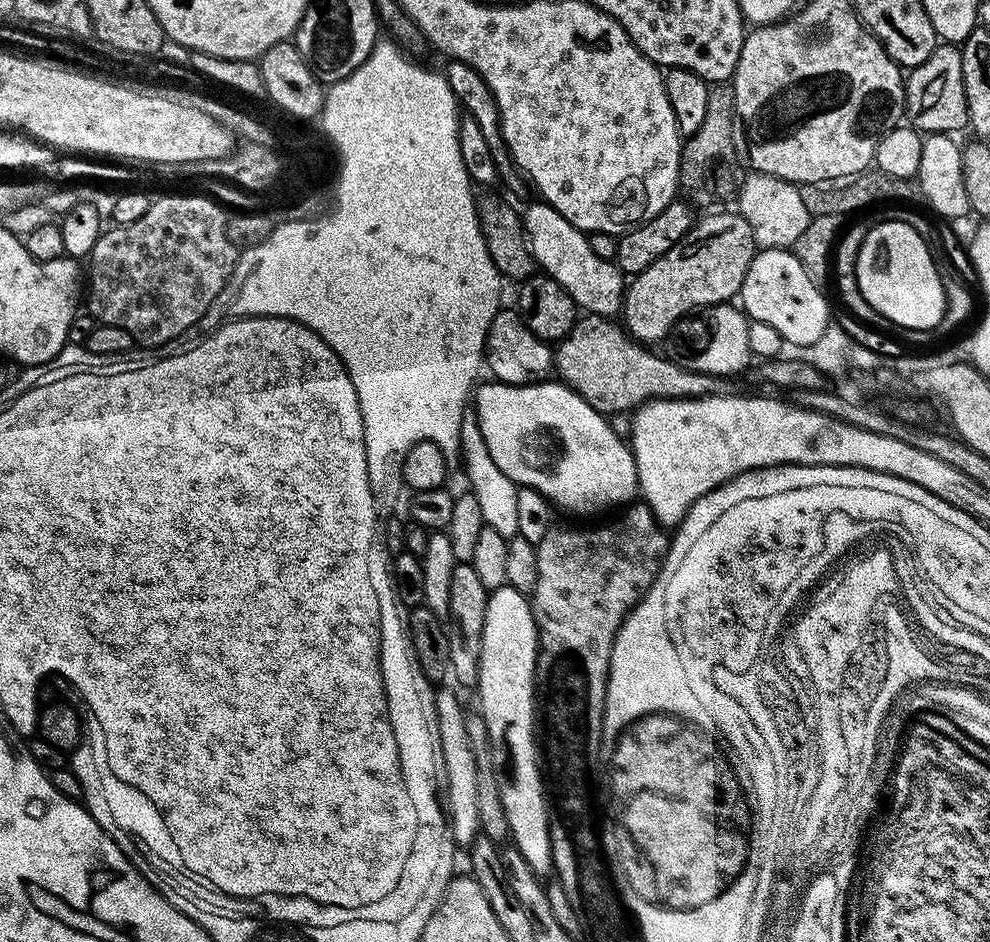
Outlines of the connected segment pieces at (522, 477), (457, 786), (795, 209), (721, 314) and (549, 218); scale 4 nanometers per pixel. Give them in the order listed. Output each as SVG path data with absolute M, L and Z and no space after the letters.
M541 382L539 384L492 384L481 383L474 392L474 407L478 414L478 426L482 426L482 438L486 438L486 446L490 450L490 458L494 458L498 470L506 474L520 488L538 490L557 509L565 508L568 512L600 512L603 508L627 506L637 499L640 483L636 473L636 459L632 457L632 449L627 443L620 441L620 436L608 425L609 417L605 413L594 410L594 406L587 404L574 389L563 382Z
M441 687L437 689L435 706L437 714L437 741L442 750L442 776L445 785L445 803L449 814L449 824L452 838L457 845L468 846L479 835L480 823L478 822L478 788L477 788L477 763L474 759L473 748L466 731L467 713L464 712L457 694Z
M752 170L743 177L738 193L739 200L738 211L746 218L746 222L750 222L757 249L791 249L798 242L798 237L805 232L810 219L799 187L791 184L789 180L765 172Z
M731 303L714 304L695 314L689 314L679 320L666 337L667 355L684 368L695 372L705 372L711 376L735 377L735 372L740 372L747 366L748 360L753 359L750 350L750 334L748 333L749 319L739 307L731 308Z
M537 202L528 209L523 209L522 223L524 225L524 239L528 241L528 253L532 255L535 267L543 275L548 276L570 298L574 298L577 309L593 316L612 318L624 307L624 293L626 291L626 276L611 260L598 258L590 246L588 236L581 232L558 210L549 204Z

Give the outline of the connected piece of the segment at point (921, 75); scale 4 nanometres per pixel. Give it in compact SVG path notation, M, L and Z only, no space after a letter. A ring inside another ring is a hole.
M937 43L930 58L907 73L904 110L907 123L921 134L957 134L969 127L966 86L962 82L962 54L957 45Z

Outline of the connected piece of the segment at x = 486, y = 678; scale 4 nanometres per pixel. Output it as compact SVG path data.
M507 586L492 590L486 606L486 626L482 630L478 712L486 722L492 743L502 810L506 810L511 843L520 851L533 876L544 878L553 867L548 799L544 797L544 775L540 772L536 734L537 653L535 614L529 597Z

